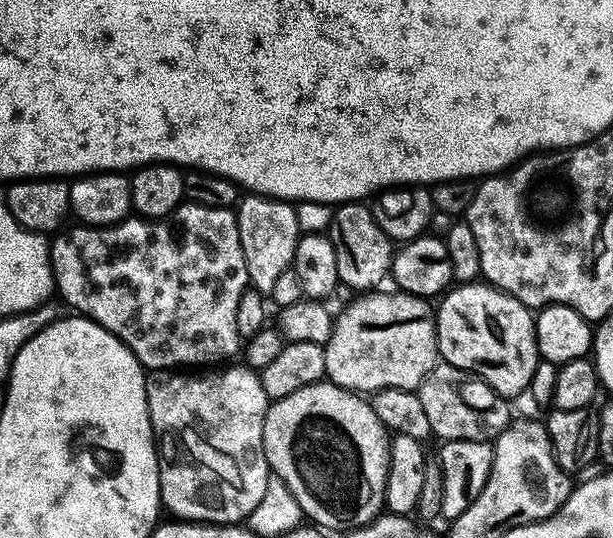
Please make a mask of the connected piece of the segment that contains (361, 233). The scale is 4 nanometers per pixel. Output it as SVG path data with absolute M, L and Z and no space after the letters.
M351 202L340 204L334 208L334 217L328 229L332 246L336 246L336 270L339 281L350 288L358 290L374 290L382 279L392 272L395 241L390 239L376 222L373 211L365 203Z

